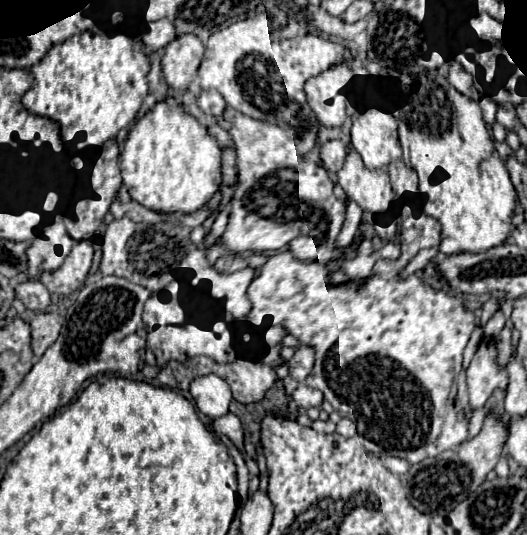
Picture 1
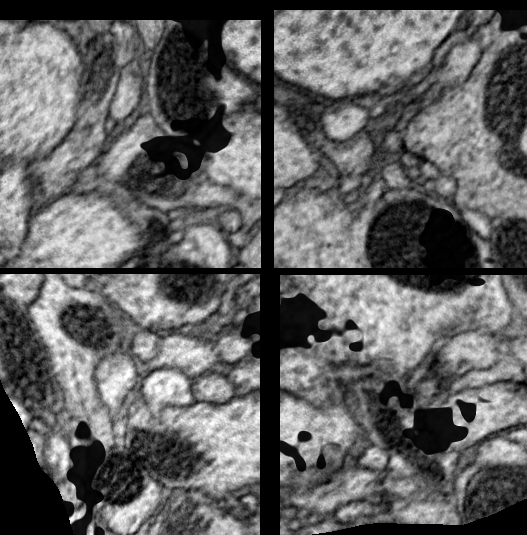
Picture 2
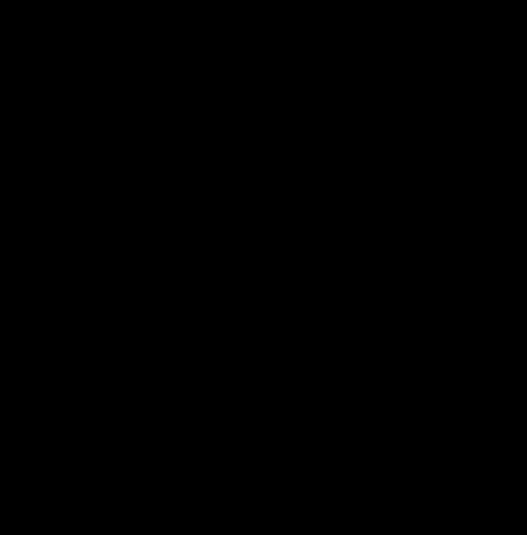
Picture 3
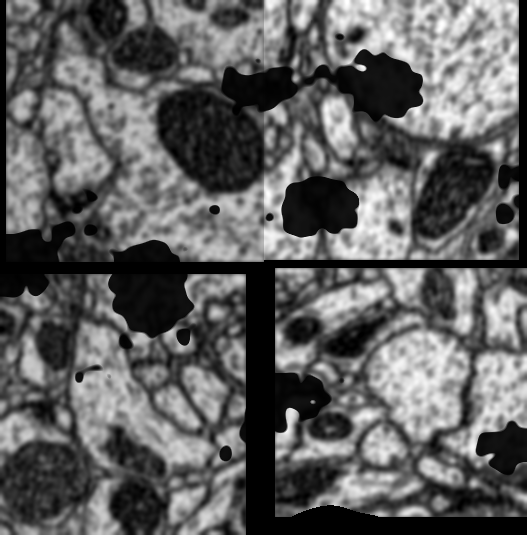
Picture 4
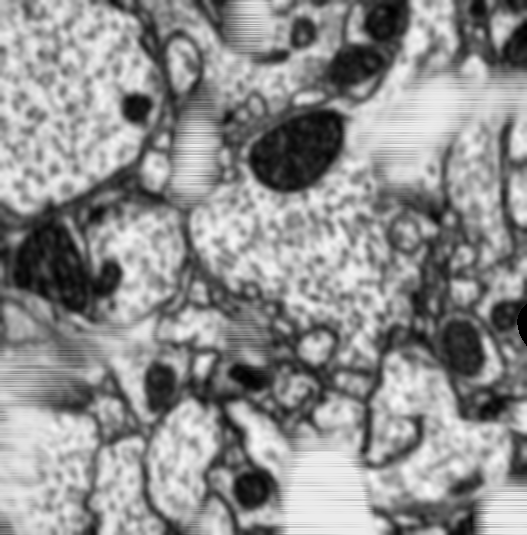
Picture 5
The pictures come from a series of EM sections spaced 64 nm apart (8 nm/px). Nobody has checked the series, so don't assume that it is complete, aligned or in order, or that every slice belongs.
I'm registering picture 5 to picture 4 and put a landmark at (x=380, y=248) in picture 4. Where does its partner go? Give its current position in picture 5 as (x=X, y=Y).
(x=136, y=285)

